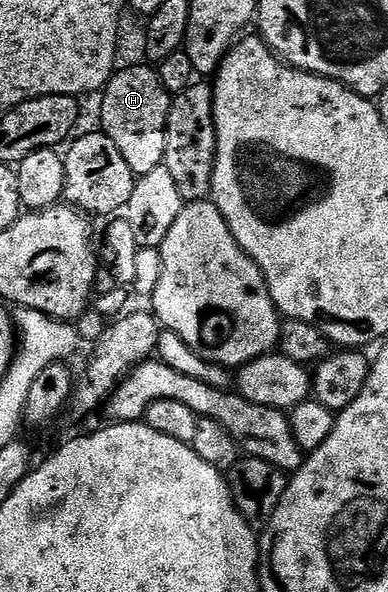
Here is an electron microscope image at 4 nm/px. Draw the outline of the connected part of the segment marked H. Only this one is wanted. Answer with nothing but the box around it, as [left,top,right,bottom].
[101,67,172,177]

